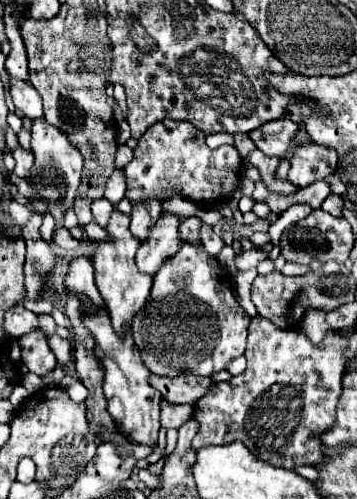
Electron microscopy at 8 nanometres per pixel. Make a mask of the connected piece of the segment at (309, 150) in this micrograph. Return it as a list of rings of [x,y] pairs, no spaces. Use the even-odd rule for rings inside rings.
[[[305,142],[305,144],[293,146],[293,154],[289,158],[289,164],[291,164],[291,168],[287,172],[287,180],[291,184],[303,188],[303,186],[309,186],[309,184],[313,184],[317,180],[323,180],[323,178],[327,178],[329,174],[335,172],[335,168],[337,168],[337,152],[333,148],[329,148],[329,146],[319,146],[319,144],[313,144],[313,142]]]

